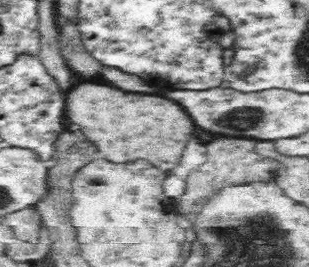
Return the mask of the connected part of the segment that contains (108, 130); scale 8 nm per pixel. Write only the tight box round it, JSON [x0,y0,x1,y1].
[66,83,196,173]

